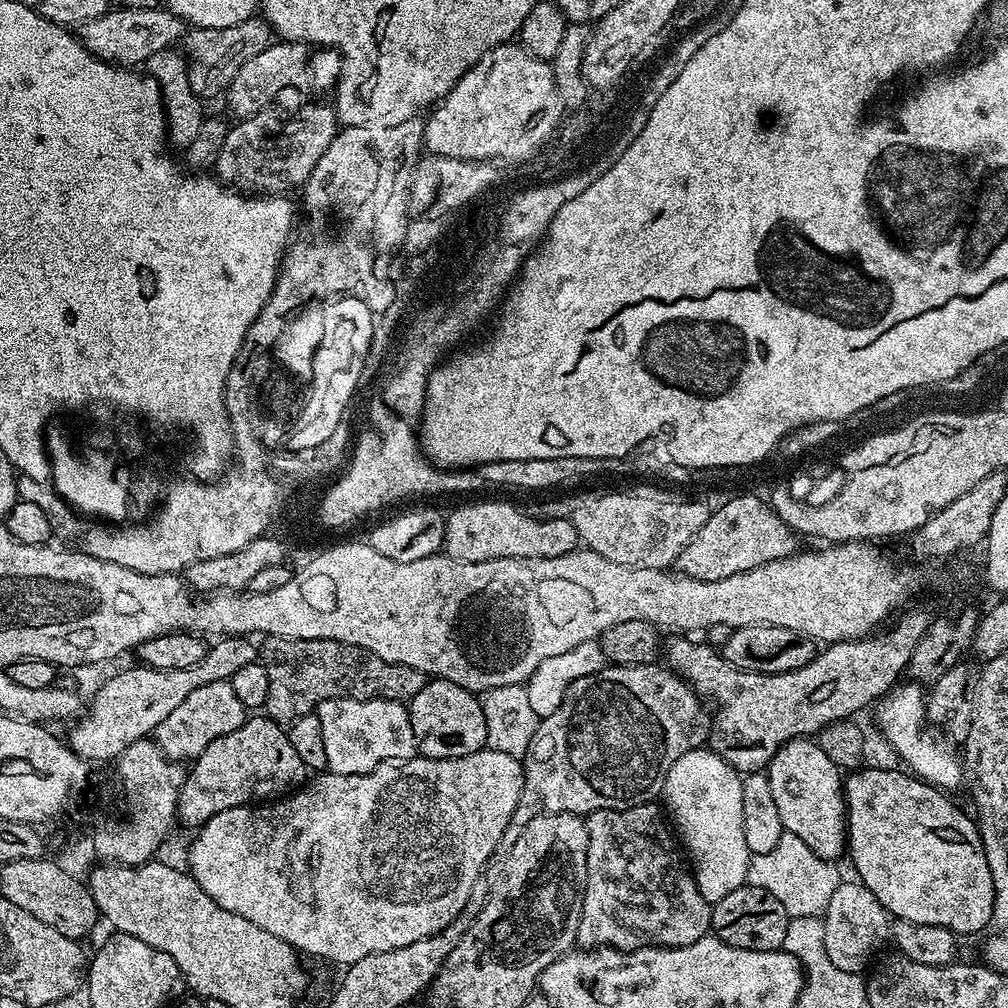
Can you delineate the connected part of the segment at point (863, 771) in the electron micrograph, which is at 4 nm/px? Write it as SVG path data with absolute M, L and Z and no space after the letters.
M861 767L853 771L852 776L843 781L844 803L846 805L846 827L848 839L846 841L846 852L852 855L852 864L856 867L855 875L858 880L866 885L878 902L888 912L889 917L898 920L909 920L910 922L922 922L926 926L942 926L949 928L951 932L963 934L963 932L980 932L984 927L992 924L992 907L994 906L994 882L990 874L988 859L984 853L984 838L978 827L977 821L972 820L966 813L960 812L960 808L951 800L951 795L945 794L933 784L928 784L918 776L913 776L907 771L895 772L892 768L868 768Z

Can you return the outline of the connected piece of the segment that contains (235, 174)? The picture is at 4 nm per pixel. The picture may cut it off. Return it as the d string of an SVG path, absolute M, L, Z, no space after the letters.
M331 103L304 104L293 116L275 116L272 110L265 110L245 120L236 120L229 127L221 152L217 156L215 179L244 194L278 196L291 193L291 188L299 189L310 178L314 166L318 166L318 158L326 154L337 131L336 110Z

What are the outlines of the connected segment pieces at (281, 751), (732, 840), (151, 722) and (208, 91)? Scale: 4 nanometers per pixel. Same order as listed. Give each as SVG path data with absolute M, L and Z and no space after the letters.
M267 714L249 715L238 730L214 738L214 742L191 761L176 799L175 819L191 830L199 829L222 810L272 802L299 789L309 772L294 746L290 746L287 731L277 721L271 720Z
M707 747L692 748L686 754L682 754L678 758L678 762L674 762L674 766L670 766L670 774L666 774L664 779L663 800L665 804L663 807L678 833L679 843L694 869L696 885L702 898L706 898L706 902L713 905L722 898L726 898L726 894L741 888L748 878L750 859L746 846L746 833L742 831L741 773L737 772L735 768L731 768L723 758L714 754Z
M220 636L217 639L217 644L214 642L208 644L206 654L202 654L202 662L198 662L194 666L186 666L186 670L158 670L157 668L150 668L147 666L135 666L136 668L128 668L125 672L120 672L117 676L112 676L100 689L96 692L96 697L92 700L92 705L87 705L86 711L71 725L72 733L66 736L66 743L69 748L73 748L76 753L83 760L89 762L95 762L95 760L109 760L109 762L115 761L124 751L126 746L130 746L130 742L138 742L139 740L151 737L155 733L157 726L162 723L163 719L170 714L170 710L174 710L177 706L182 706L182 702L186 700L187 695L192 694L198 686L206 686L210 682L222 682L223 680L231 681L232 676L242 670L242 666L250 666L251 664L257 663L258 660L258 648L251 644L251 639L248 636Z
M253 18L246 22L238 22L238 26L225 28L193 27L185 31L182 37L182 51L187 57L190 86L194 94L201 98L216 96L232 85L234 74L242 70L242 62L250 62L254 54L258 54L273 43L274 33L263 18Z

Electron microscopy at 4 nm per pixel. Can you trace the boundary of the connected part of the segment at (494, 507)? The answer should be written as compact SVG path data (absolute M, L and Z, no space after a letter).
M488 500L485 504L464 504L447 513L443 551L462 562L486 562L494 558L558 558L577 551L578 537L571 519L538 520L512 504Z

